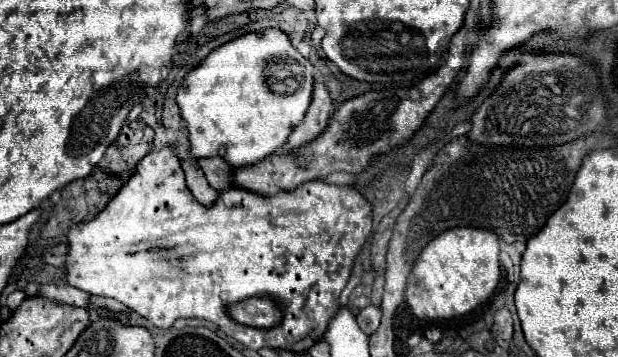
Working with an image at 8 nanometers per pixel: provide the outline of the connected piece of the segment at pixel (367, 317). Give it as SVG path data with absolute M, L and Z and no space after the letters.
M367 305L363 311L359 311L357 323L359 323L359 327L361 327L367 335L371 335L371 333L379 327L381 316L382 311L380 306Z

